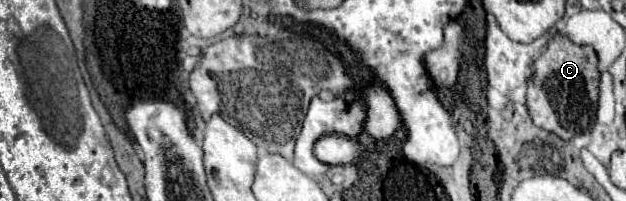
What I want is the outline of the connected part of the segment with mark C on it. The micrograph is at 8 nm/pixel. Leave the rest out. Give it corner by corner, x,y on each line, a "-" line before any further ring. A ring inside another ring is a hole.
555,34
547,50
533,62
533,78
527,86
527,110
533,124
563,140
589,132
595,126
599,78
599,58
593,46
579,46
567,36

